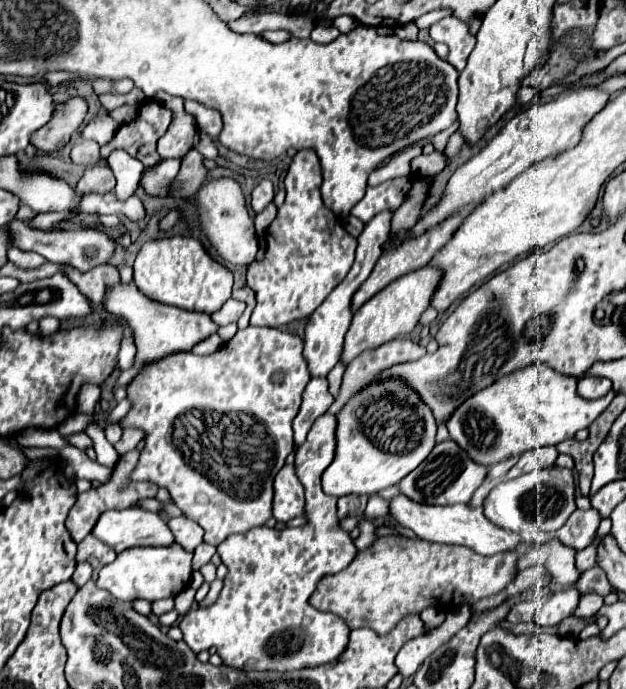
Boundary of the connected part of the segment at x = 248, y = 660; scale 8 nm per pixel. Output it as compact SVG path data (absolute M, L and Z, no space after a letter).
M323 414L313 422L313 428L309 430L307 440L297 448L297 456L295 456L297 476L305 486L305 498L307 498L305 516L309 518L309 524L301 528L261 526L261 528L249 530L247 534L231 536L217 546L217 554L221 556L223 564L229 568L223 582L223 590L213 606L203 610L201 608L189 610L179 622L183 640L189 644L189 648L195 654L215 646L225 666L243 668L243 670L283 672L283 670L299 670L299 668L313 668L319 664L327 664L345 650L349 640L349 626L343 624L339 616L333 616L329 612L319 612L307 602L323 576L341 572L343 568L349 566L349 562L357 554L357 548L353 546L349 534L337 528L339 524L337 510L335 510L337 498L325 494L321 488L321 474L325 466L331 464L333 454L335 454L335 416Z

